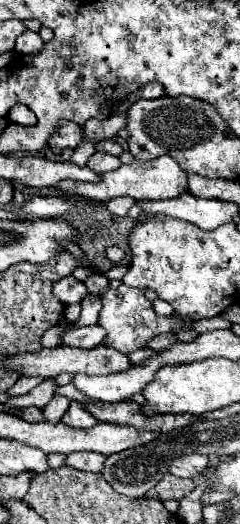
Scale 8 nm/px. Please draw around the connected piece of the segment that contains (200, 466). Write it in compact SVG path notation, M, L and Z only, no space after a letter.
M199 453L184 455L182 459L176 459L170 465L170 473L181 478L193 478L203 472L208 467L208 456Z

